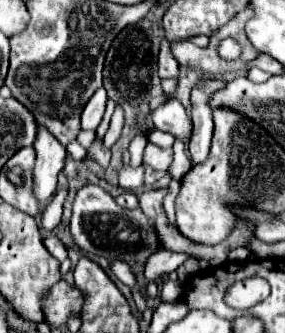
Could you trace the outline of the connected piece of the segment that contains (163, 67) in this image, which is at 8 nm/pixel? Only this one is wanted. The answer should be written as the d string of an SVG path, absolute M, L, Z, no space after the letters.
M165 39L161 45L161 53L159 53L159 77L167 79L179 79L179 63L175 61L175 57L171 55L171 43Z

